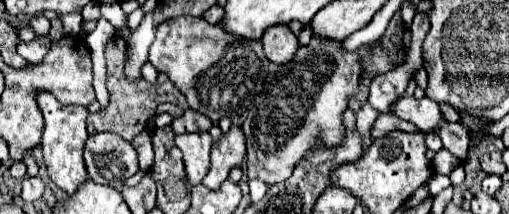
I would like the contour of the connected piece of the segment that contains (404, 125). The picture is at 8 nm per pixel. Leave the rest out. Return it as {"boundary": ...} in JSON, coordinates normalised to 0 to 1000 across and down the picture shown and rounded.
{"boundary":[[[756,528],[756,537],[745,537],[737,556],[737,575],[729,584],[729,631],[733,631],[733,650],[745,650],[745,640],[760,631],[772,603],[784,603],[784,612],[819,612],[819,593],[811,575],[800,575],[800,565],[784,556],[772,528]]]}

